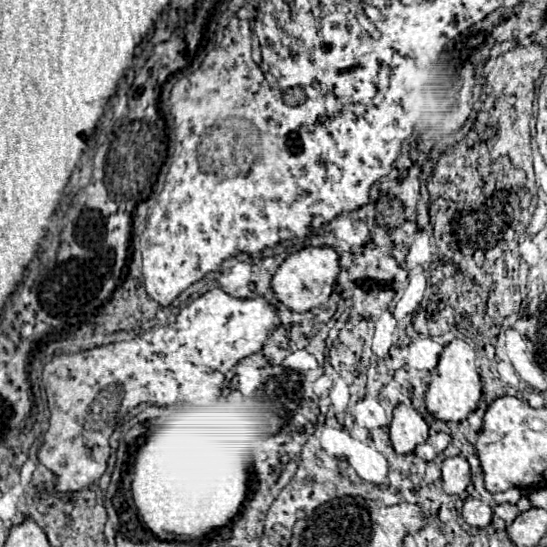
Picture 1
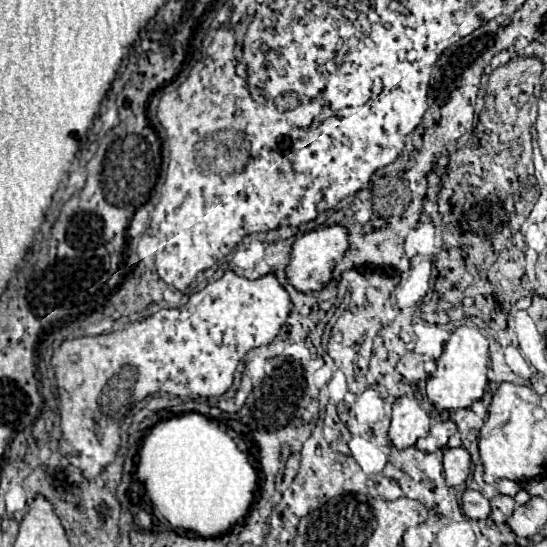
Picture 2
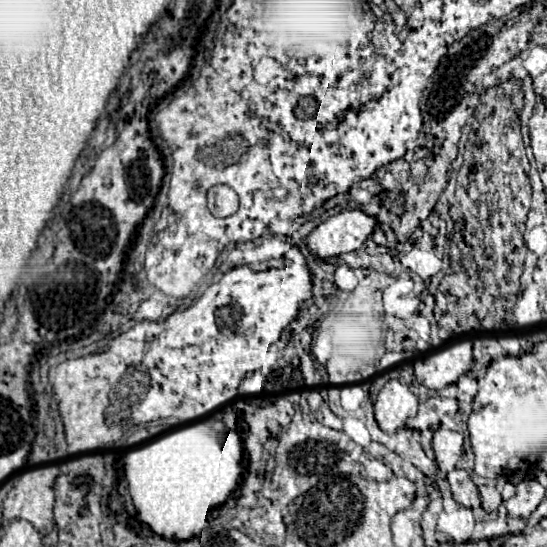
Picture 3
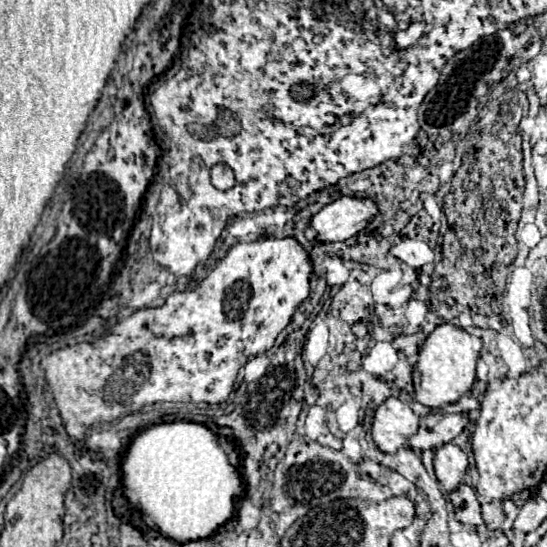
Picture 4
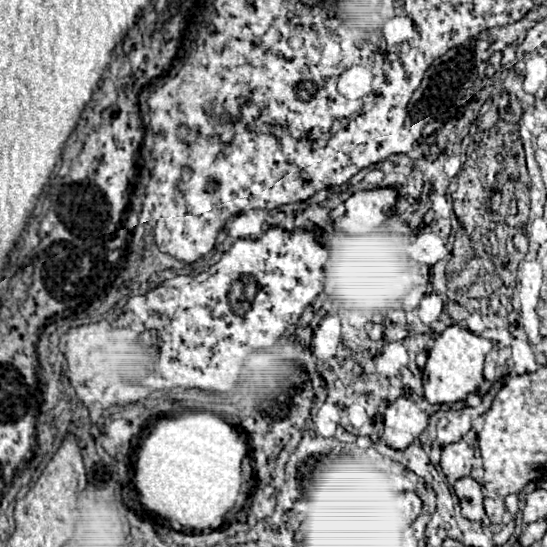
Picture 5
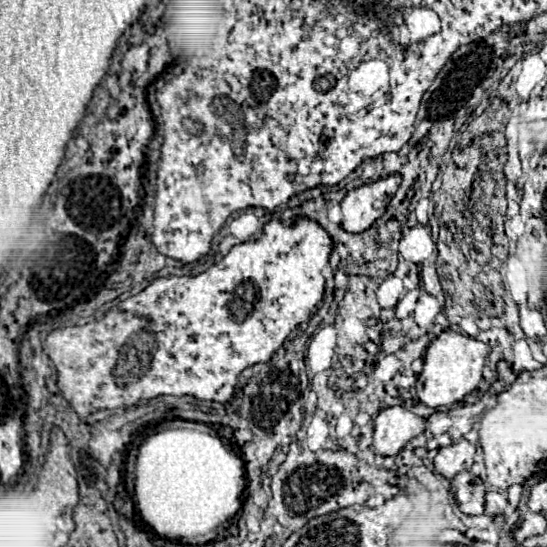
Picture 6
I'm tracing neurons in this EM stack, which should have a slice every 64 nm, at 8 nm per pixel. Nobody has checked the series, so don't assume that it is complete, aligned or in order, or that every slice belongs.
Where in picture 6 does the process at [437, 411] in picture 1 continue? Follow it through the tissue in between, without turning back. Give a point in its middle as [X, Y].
[453, 368]

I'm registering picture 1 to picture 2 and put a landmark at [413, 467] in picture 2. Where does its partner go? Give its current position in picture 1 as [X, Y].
[413, 472]

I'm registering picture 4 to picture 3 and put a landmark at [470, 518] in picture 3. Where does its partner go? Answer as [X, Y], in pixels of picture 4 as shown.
[474, 536]

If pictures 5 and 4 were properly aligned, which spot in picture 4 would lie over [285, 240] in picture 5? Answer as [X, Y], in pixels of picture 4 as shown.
[277, 238]

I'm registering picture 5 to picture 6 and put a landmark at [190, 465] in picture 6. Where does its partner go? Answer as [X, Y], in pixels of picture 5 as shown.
[194, 453]

